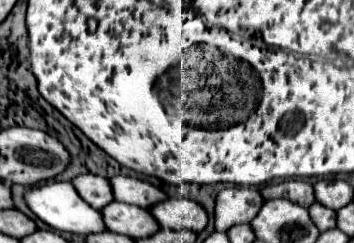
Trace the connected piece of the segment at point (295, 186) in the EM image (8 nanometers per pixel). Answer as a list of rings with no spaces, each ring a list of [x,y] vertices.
[[[285,181],[283,183],[285,187],[285,195],[289,201],[295,201],[299,203],[301,207],[309,207],[311,203],[315,203],[315,197],[313,197],[313,187],[311,183],[305,183],[305,181]]]

